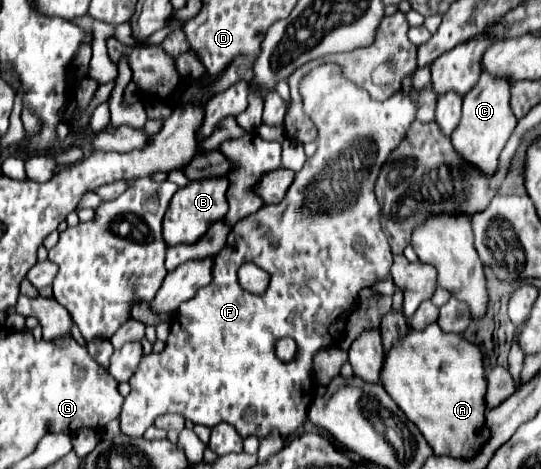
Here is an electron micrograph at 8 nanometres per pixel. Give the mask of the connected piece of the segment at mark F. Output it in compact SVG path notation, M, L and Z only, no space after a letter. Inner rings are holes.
M323 63L315 69L311 69L303 79L301 79L301 85L299 85L299 93L303 97L303 109L309 117L313 117L313 123L317 125L317 153L313 157L307 159L307 163L303 165L303 169L295 175L295 181L291 183L285 199L277 205L263 205L257 213L241 219L239 223L235 223L229 231L229 239L225 243L225 247L213 257L213 279L209 285L201 287L201 291L197 291L197 295L185 303L181 303L181 307L177 309L177 313L173 315L171 319L171 333L169 333L169 339L167 339L167 345L161 353L151 353L147 357L141 359L135 375L129 379L129 385L131 385L131 393L125 397L125 403L123 403L123 411L121 411L121 433L123 435L129 435L129 437L143 437L145 429L153 425L155 417L161 415L161 413L179 413L183 415L185 419L193 421L193 423L199 423L199 425L207 425L207 427L215 427L217 423L221 421L227 421L231 425L235 425L235 429L239 431L239 435L243 435L243 439L247 439L249 435L255 435L259 441L263 441L273 429L279 431L281 439L287 441L291 433L295 433L305 421L307 421L307 409L315 397L315 381L313 381L313 355L317 355L317 351L325 349L325 347L331 347L333 343L337 343L343 333L345 333L345 323L347 323L347 317L357 309L357 303L359 303L359 291L363 287L371 287L373 283L377 283L379 279L385 279L389 275L389 267L393 263L393 255L391 255L391 249L389 249L389 243L387 243L387 237L385 233L381 231L381 205L375 197L375 191L373 191L373 185L377 181L377 175L385 163L385 159L389 157L389 153L401 143L401 139L405 139L407 135L407 129L409 125L415 121L415 115L417 115L417 97L419 97L419 91L417 89L411 89L409 95L403 95L403 91L399 89L393 97L385 99L385 101L375 101L369 97L369 93L355 85L351 79L347 79L343 73L341 73L341 67L339 65L333 65L333 63ZM347 149L347 191L341 191L341 193L347 193L347 197L343 195L337 197L337 195L331 195L331 193L337 193L333 191L331 187L333 185L327 185L327 179L331 181L331 177L341 177L345 179L345 175L333 175L329 173L329 169L333 167L335 159L339 157L339 153ZM325 181L325 197L323 195L315 195L315 187L319 187L319 183ZM243 263L255 263L257 267L261 267L263 271L269 273L269 287L265 289L263 295L255 295L255 293L249 293L245 289L241 289L239 285L239 279L237 279L237 269L243 265ZM281 337L291 337L295 339L297 343L297 353L295 353L295 359L289 361L289 363L283 363L277 359L275 355L275 341L281 339Z

